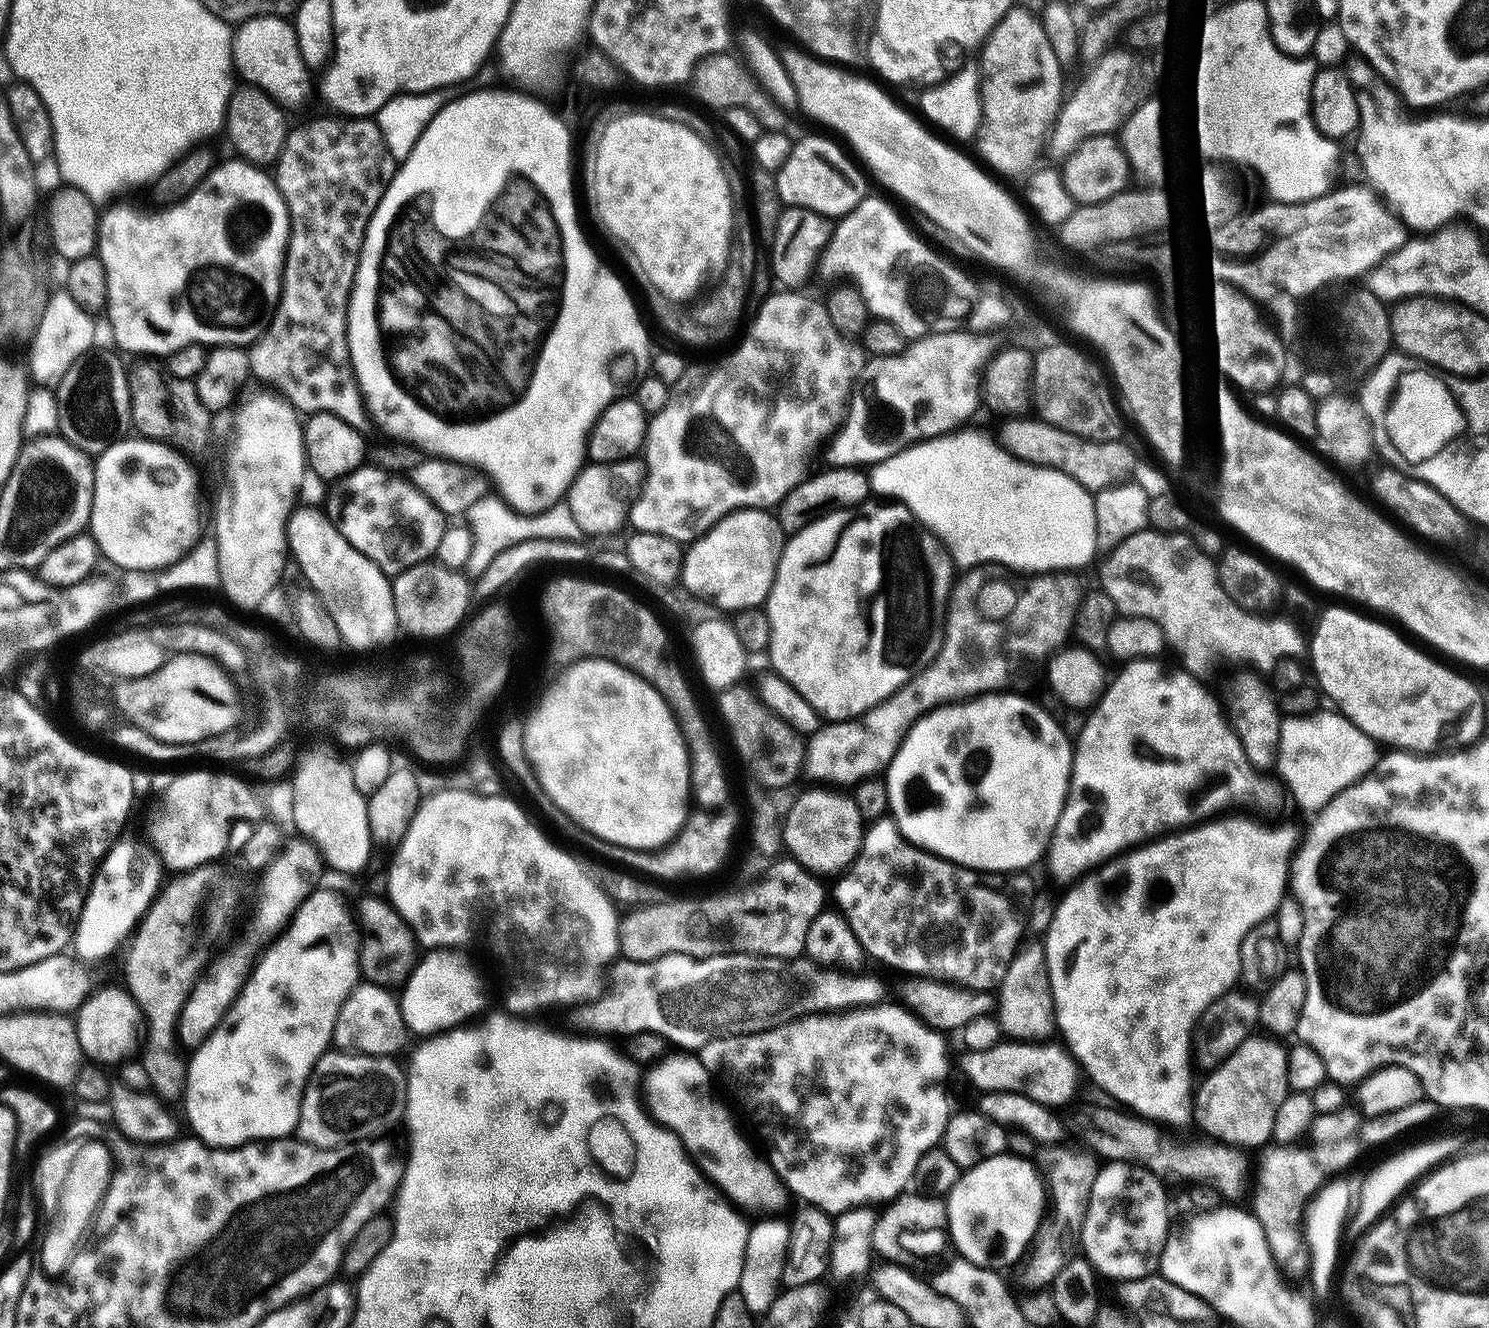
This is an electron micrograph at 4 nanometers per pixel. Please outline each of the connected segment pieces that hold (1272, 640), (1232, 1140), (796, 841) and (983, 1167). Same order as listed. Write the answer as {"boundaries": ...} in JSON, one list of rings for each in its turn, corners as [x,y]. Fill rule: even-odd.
{"boundaries":[[[[1137,530],[1103,558],[1099,561],[1099,587],[1114,602],[1117,613],[1158,622],[1165,645],[1176,651],[1181,660],[1177,661],[1192,676],[1212,676],[1224,660],[1252,663],[1268,674],[1278,661],[1305,655],[1305,633],[1303,636],[1290,621],[1246,609],[1226,594],[1213,557],[1191,535]]],[[[1253,1034],[1234,1050],[1216,1068],[1207,1073],[1204,1081],[1199,1081],[1194,1092],[1194,1124],[1201,1128],[1205,1137],[1230,1144],[1234,1148],[1249,1150],[1248,1148],[1263,1149],[1272,1140],[1274,1117],[1278,1115],[1278,1106],[1290,1091],[1288,1086],[1288,1048],[1279,1039],[1268,1034]]],[[[812,786],[809,792],[804,792],[792,805],[788,812],[783,813],[783,847],[791,859],[807,868],[813,874],[825,874],[824,872],[843,873],[844,869],[851,864],[852,859],[858,854],[858,850],[864,841],[864,829],[866,821],[856,805],[855,795],[837,790],[832,786]]],[[[1005,1154],[986,1158],[973,1168],[963,1169],[958,1182],[954,1182],[954,1186],[948,1191],[946,1203],[948,1234],[952,1237],[953,1249],[963,1259],[978,1266],[1004,1270],[1007,1264],[1014,1263],[1020,1255],[1021,1259],[1029,1251],[1032,1239],[1036,1237],[1036,1231],[1046,1211],[1046,1185],[1039,1167],[1031,1159]]]]}

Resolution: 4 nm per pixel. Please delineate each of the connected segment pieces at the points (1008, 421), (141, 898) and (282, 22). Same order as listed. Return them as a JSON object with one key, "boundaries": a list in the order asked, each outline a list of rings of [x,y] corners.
{"boundaries":[[[[1004,418],[1000,424],[998,443],[1014,459],[1039,468],[1058,470],[1070,478],[1074,478],[1083,488],[1095,494],[1113,482],[1120,482],[1131,473],[1134,455],[1124,442],[1101,442],[1089,440],[1084,434],[1075,436],[1056,424],[1047,424],[1044,418],[1032,420],[1016,420],[1020,418]]],[[[121,838],[100,861],[70,941],[71,951],[76,951],[77,961],[91,966],[95,960],[104,960],[116,951],[119,953],[125,941],[136,931],[144,911],[150,907],[162,887],[160,854],[149,844]]],[[[259,16],[245,20],[233,31],[232,67],[243,83],[262,90],[285,110],[298,107],[314,92],[313,73],[306,62],[302,62],[302,50],[298,50],[298,38],[291,23],[282,16]]]]}

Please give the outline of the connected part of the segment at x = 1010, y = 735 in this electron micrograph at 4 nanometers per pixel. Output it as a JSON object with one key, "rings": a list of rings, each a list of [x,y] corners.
{"rings":[[[1015,691],[989,692],[965,698],[959,702],[949,702],[935,708],[920,717],[920,721],[906,734],[902,746],[894,754],[894,758],[888,763],[886,769],[886,783],[888,785],[888,812],[891,819],[900,827],[900,833],[908,840],[909,844],[915,844],[917,848],[924,848],[935,856],[941,856],[963,868],[974,868],[977,872],[999,872],[1011,874],[1028,867],[1036,859],[1043,857],[1048,850],[1048,843],[1052,841],[1052,835],[1056,829],[1058,818],[1064,809],[1064,803],[1068,797],[1068,783],[1072,777],[1072,753],[1073,741],[1069,740],[1064,732],[1063,723],[1056,720],[1040,704],[1027,700],[1024,696],[1016,696]]]}

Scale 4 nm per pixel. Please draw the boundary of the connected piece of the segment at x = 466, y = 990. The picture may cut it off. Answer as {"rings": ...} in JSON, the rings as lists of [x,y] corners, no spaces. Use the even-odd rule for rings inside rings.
{"rings":[[[454,950],[425,951],[404,981],[402,991],[404,993],[398,996],[402,1018],[409,1033],[416,1035],[417,1032],[420,1038],[461,1027],[485,1011],[484,988],[480,985],[479,974]]]}

